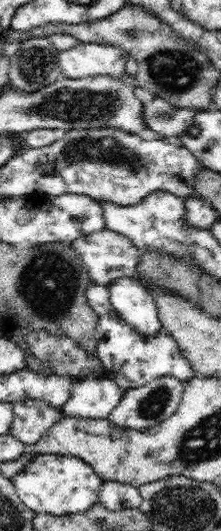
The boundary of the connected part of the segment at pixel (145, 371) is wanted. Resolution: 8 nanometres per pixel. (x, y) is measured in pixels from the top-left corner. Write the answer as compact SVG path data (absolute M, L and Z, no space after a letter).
M93 283L87 289L86 300L94 313L99 316L96 327L97 351L102 364L105 365L104 376L119 387L124 390L138 388L163 376L171 376L181 381L189 381L194 377L191 366L183 359L179 346L165 326L161 326L154 336L139 334L115 311L110 302L110 291L107 286Z

